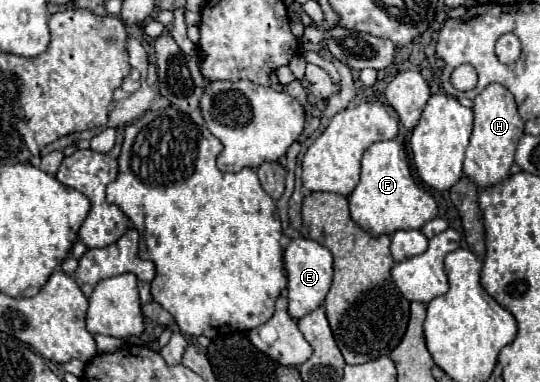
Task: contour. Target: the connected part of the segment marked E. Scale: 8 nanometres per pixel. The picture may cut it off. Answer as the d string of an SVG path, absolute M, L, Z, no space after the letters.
M294 238L284 248L284 270L288 276L288 314L294 320L300 320L324 302L332 286L332 254L328 248L310 238Z

